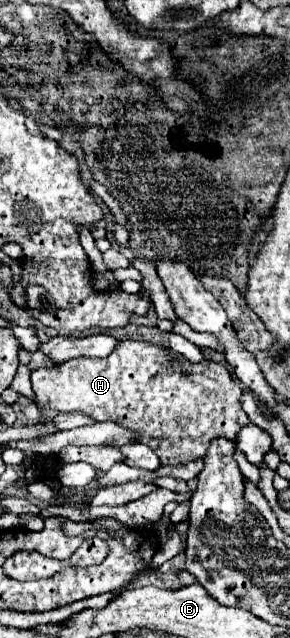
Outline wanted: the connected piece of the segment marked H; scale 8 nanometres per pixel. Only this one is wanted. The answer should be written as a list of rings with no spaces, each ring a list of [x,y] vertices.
[[[122,341],[118,349],[106,359],[78,357],[50,369],[34,369],[30,373],[32,389],[42,405],[48,405],[56,413],[80,411],[96,421],[114,421],[132,433],[138,441],[148,445],[160,457],[162,465],[184,465],[198,457],[204,457],[210,441],[224,437],[236,441],[242,427],[250,425],[248,415],[242,411],[240,383],[230,375],[230,371],[214,361],[190,363],[186,361],[186,373],[180,363],[170,361],[170,351],[156,343],[146,341]]]

